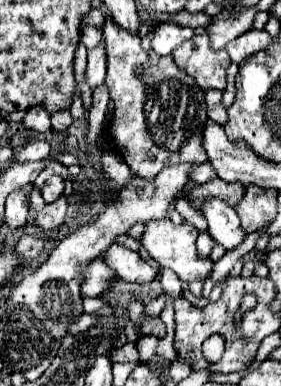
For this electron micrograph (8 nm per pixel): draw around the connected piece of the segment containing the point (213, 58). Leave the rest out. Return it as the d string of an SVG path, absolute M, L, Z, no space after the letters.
M196 35L188 43L182 43L172 51L174 63L186 73L192 75L200 89L226 89L226 69L230 57L224 49L212 51L208 35Z

